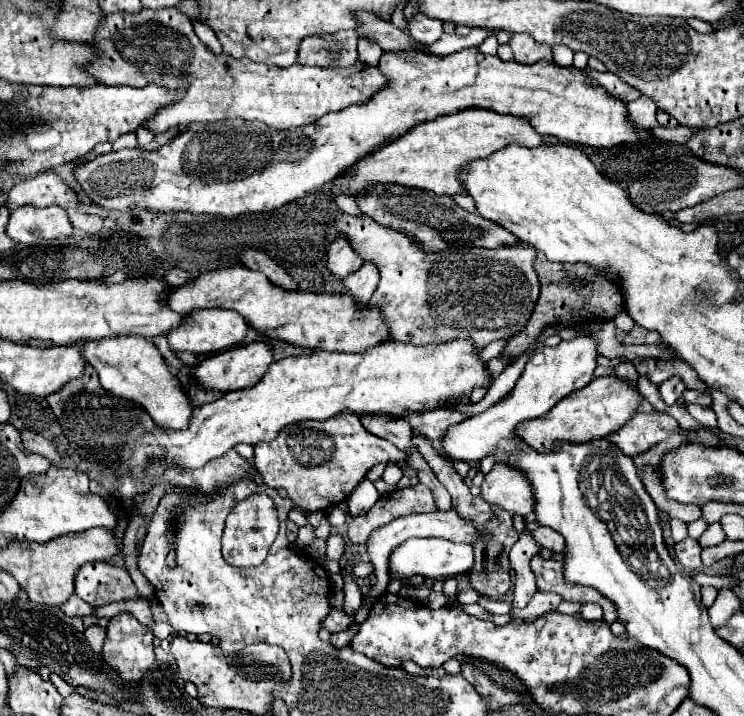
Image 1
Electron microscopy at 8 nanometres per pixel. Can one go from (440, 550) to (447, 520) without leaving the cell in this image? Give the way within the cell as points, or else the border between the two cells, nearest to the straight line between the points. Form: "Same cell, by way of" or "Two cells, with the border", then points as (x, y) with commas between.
Two cells, with the border (391, 577), (388, 564), (389, 557), (407, 539), (441, 538), (473, 546)

